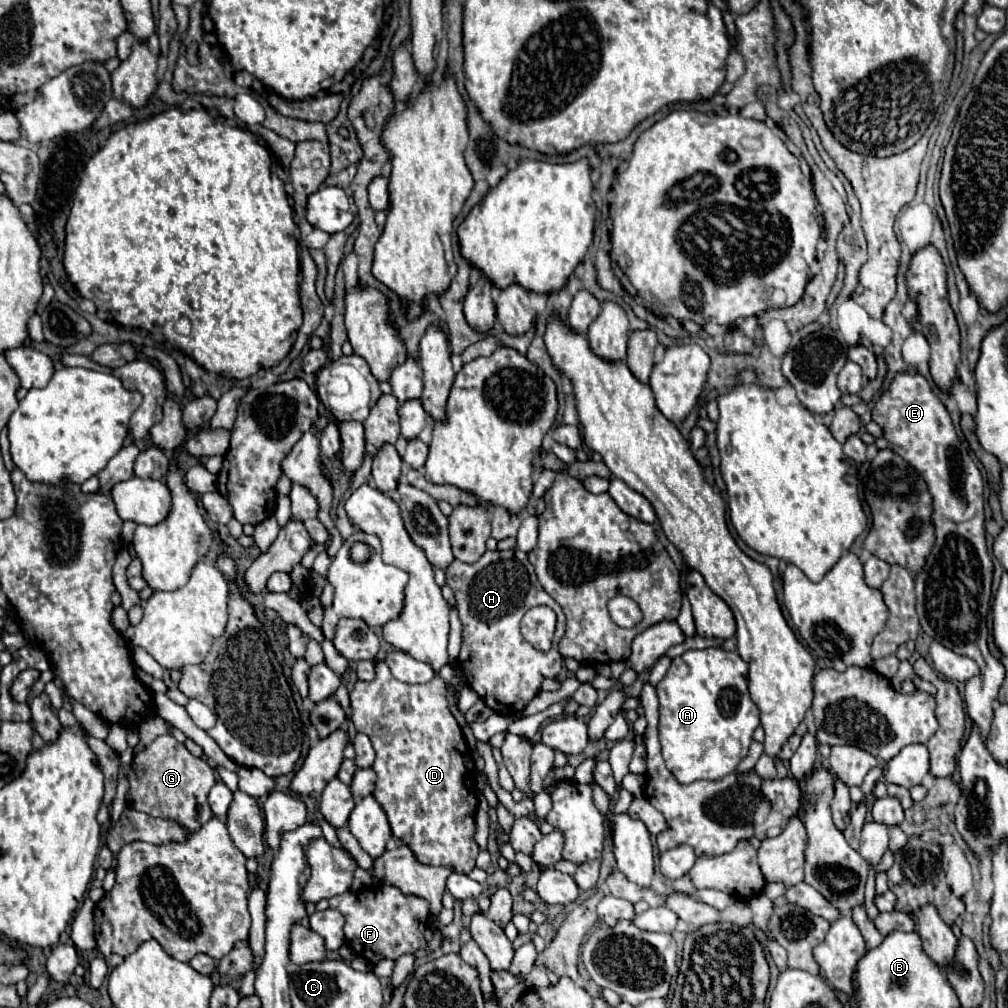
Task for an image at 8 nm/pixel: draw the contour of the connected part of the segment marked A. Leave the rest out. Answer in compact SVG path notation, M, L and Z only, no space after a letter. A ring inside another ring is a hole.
M711 647L703 651L687 651L671 661L665 679L657 685L659 697L659 739L663 747L663 759L667 769L679 783L693 783L697 779L717 781L737 769L747 755L753 731L759 727L759 709L749 697L747 689L747 663L735 653L723 647Z

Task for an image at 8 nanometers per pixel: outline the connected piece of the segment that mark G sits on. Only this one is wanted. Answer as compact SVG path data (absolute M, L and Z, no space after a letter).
M161 735L143 751L135 753L129 783L131 787L127 793L127 805L151 817L175 819L191 833L199 831L213 817L207 795L215 783L215 773L203 759L193 757L173 735Z

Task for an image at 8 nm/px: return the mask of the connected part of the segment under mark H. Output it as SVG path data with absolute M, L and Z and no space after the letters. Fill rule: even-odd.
M519 549L487 551L475 563L455 559L445 569L445 575L463 623L459 669L463 669L467 685L475 689L491 709L519 715L539 693L543 679L555 679L563 669L563 657L557 649L557 643L565 633L563 609L539 585L527 553ZM537 605L547 605L557 613L557 629L553 635L553 647L549 651L537 651L519 633L521 617L525 611Z

